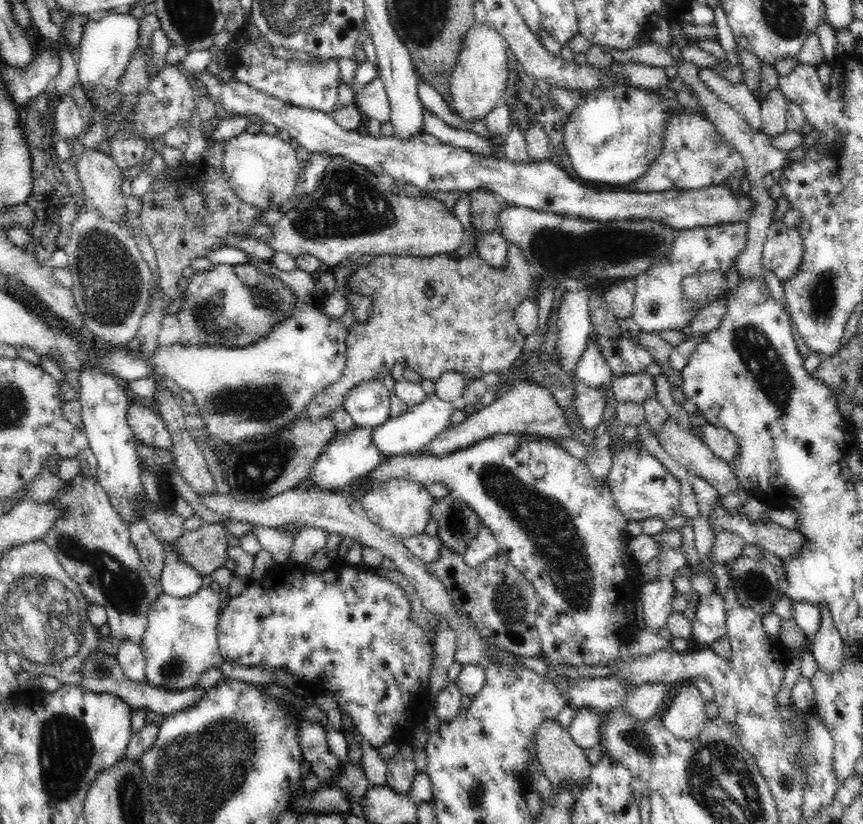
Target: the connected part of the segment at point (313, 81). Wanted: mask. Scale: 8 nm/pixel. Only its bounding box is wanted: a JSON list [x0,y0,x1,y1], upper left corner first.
[232,11,340,113]

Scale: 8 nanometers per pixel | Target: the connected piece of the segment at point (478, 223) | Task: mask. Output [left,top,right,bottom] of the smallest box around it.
[470,188,504,233]

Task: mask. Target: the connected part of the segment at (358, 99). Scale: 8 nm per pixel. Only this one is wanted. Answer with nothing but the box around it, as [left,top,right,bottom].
[354,76,390,123]

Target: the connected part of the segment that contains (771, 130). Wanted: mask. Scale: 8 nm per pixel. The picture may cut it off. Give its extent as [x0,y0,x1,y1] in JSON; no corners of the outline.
[761,87,787,137]

